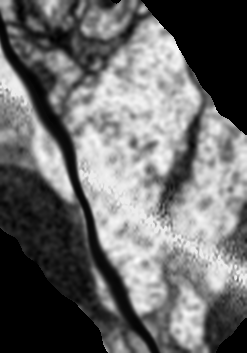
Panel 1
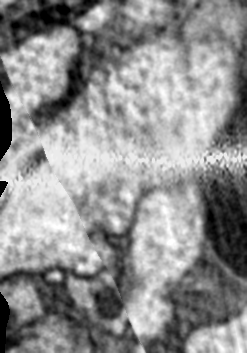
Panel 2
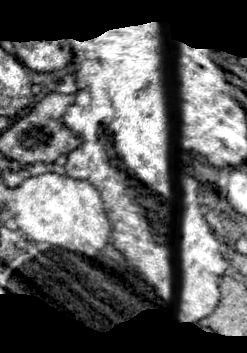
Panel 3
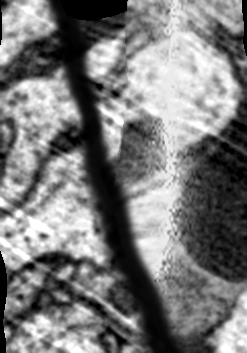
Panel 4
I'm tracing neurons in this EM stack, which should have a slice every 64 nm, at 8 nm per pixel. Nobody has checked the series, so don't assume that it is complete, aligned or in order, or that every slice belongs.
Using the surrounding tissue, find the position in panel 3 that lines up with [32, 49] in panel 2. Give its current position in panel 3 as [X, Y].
[226, 114]

